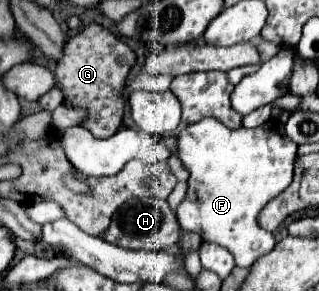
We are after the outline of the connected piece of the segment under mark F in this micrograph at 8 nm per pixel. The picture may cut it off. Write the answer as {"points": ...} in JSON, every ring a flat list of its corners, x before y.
{"points":[[212,117,184,127,176,135,176,157,182,161,190,177,188,177,186,197,176,209,178,225,182,229,196,229,204,241,226,247,234,255,236,265,250,267,258,257,268,253,276,243,274,235,260,227,258,212,270,199,274,199,278,193,282,193,290,185,296,149,298,145,290,137,286,137,284,127,282,123,278,123,278,119,276,121,270,119,256,129,246,129,246,127,228,129,224,123]]}

